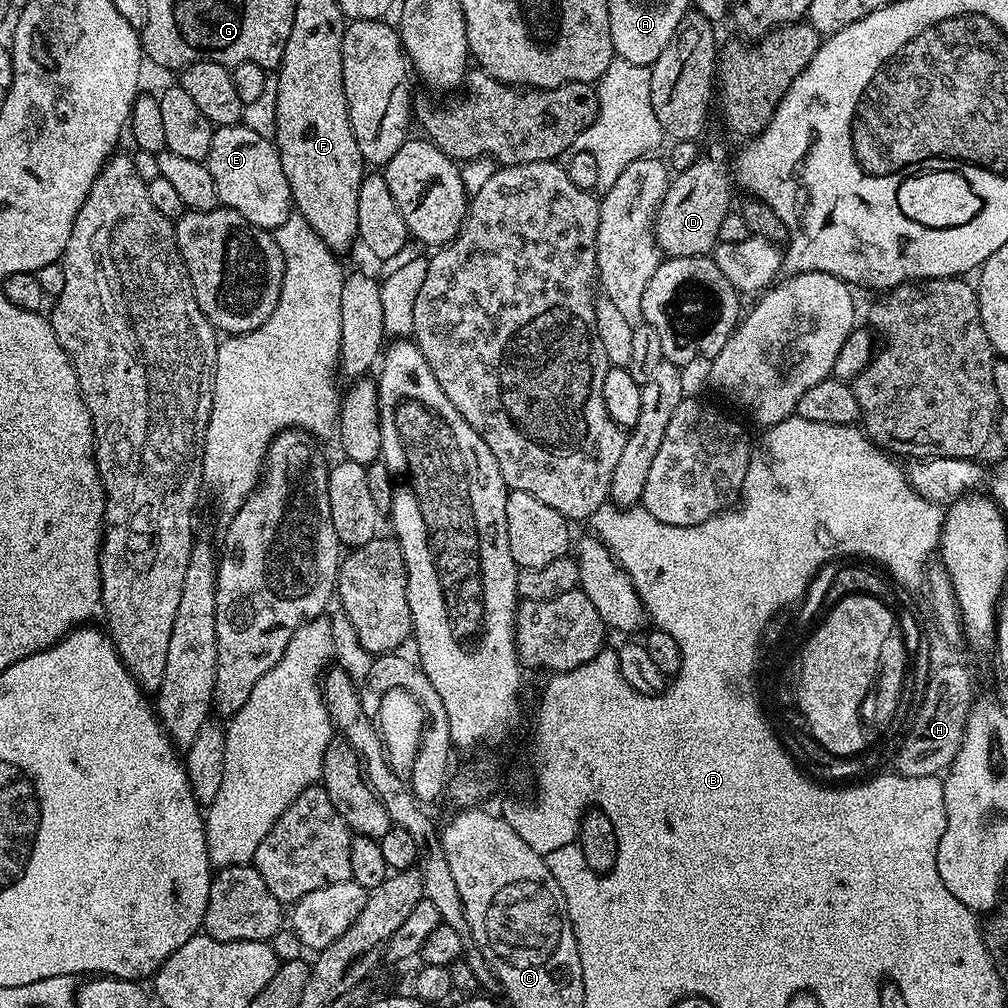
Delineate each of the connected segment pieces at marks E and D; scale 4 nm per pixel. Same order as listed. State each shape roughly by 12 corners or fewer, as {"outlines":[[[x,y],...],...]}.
{"outlines":[[[243,122],[212,133],[223,207],[274,230],[293,215],[275,143]],[[724,152],[671,177],[656,211],[665,257],[706,256],[733,207]]]}

